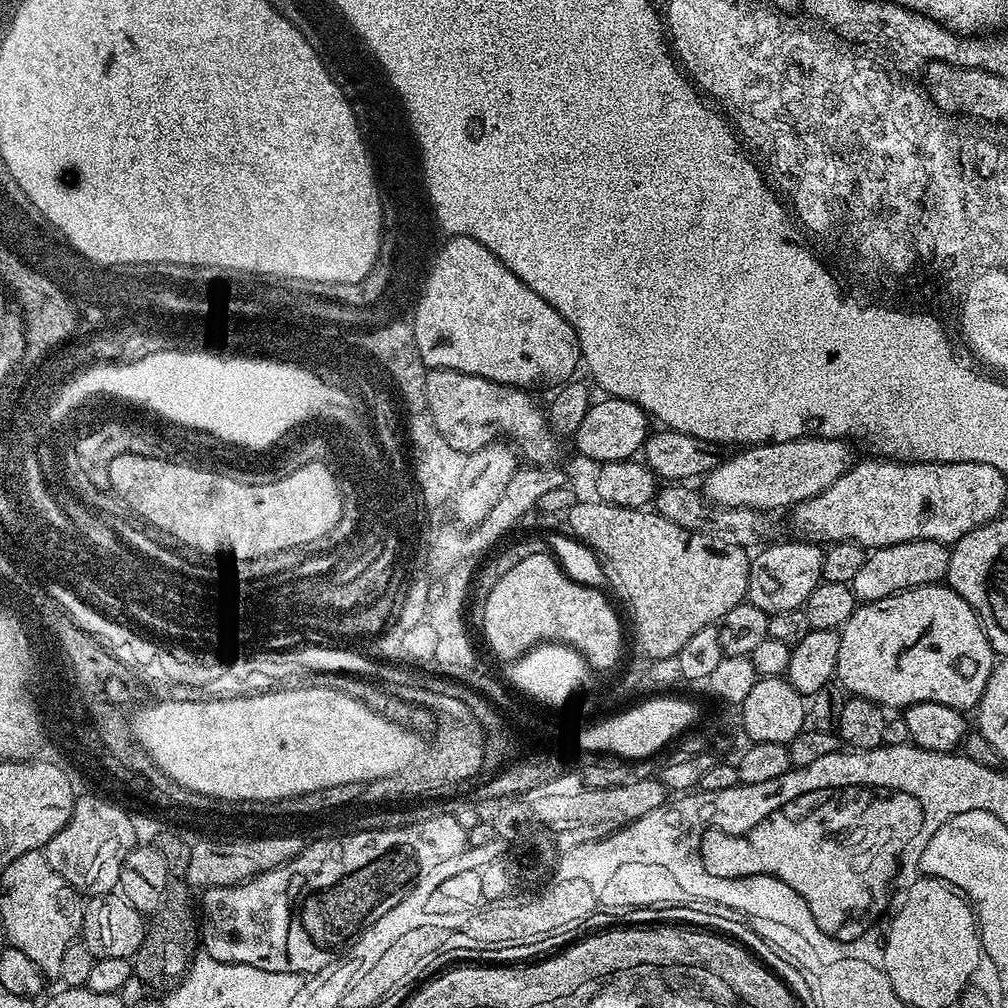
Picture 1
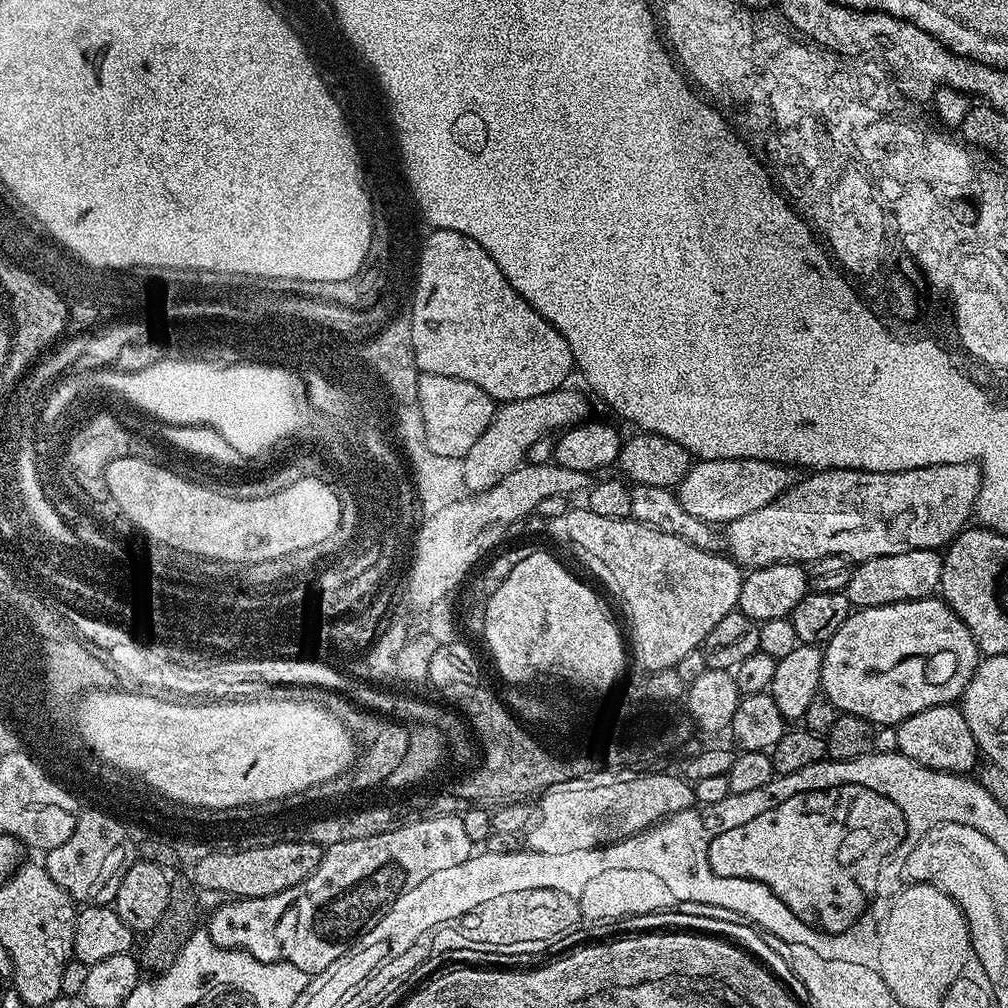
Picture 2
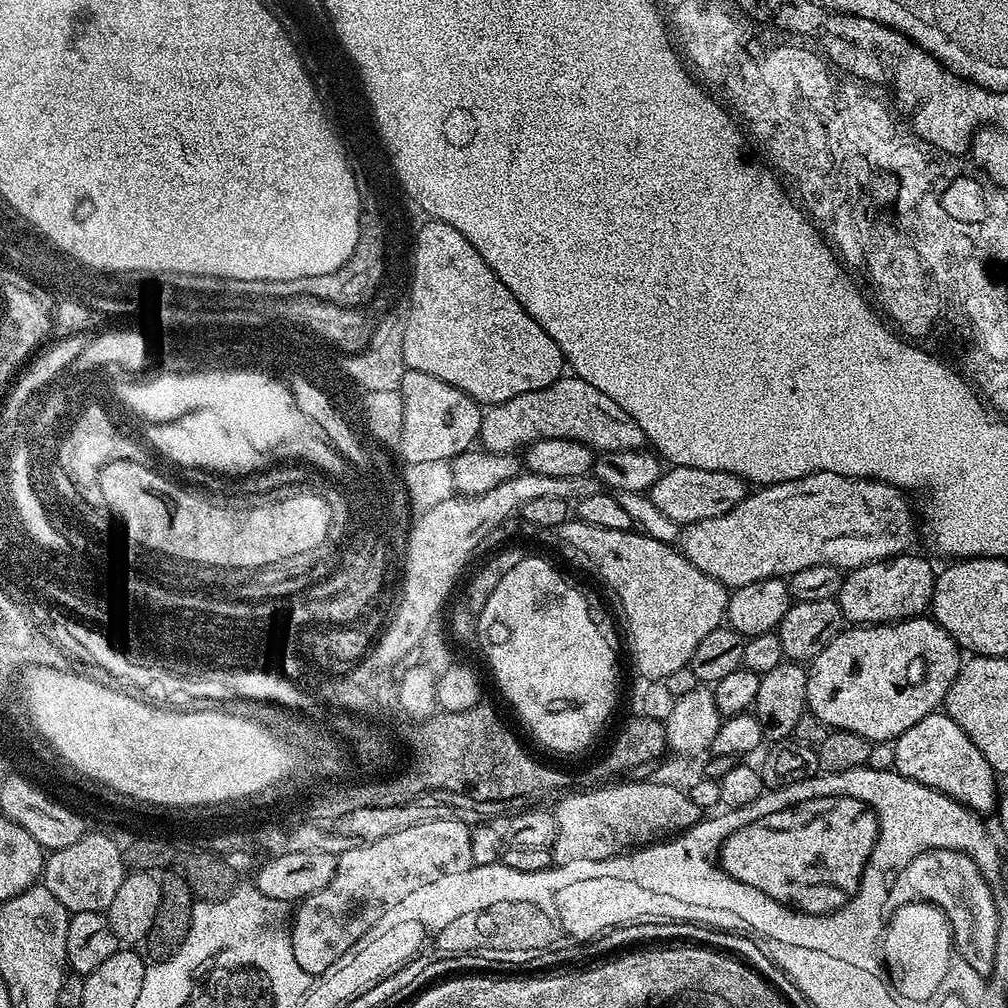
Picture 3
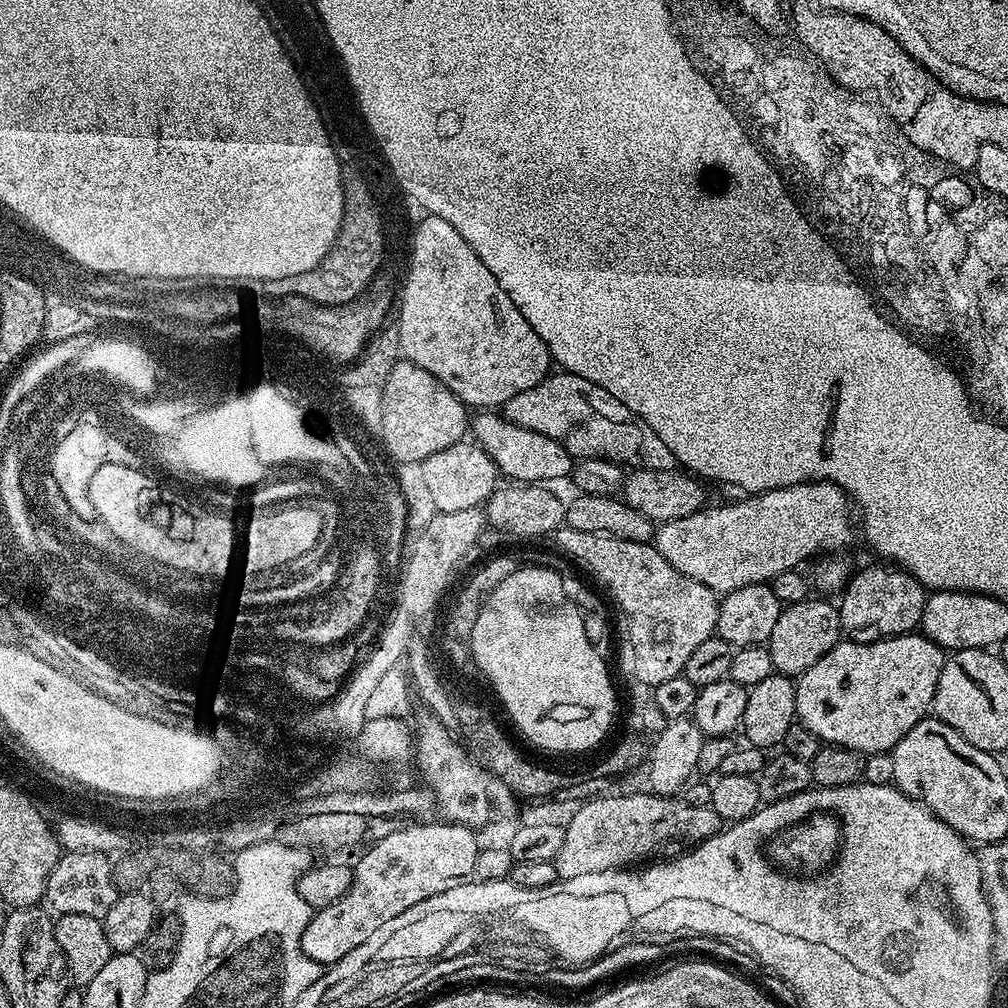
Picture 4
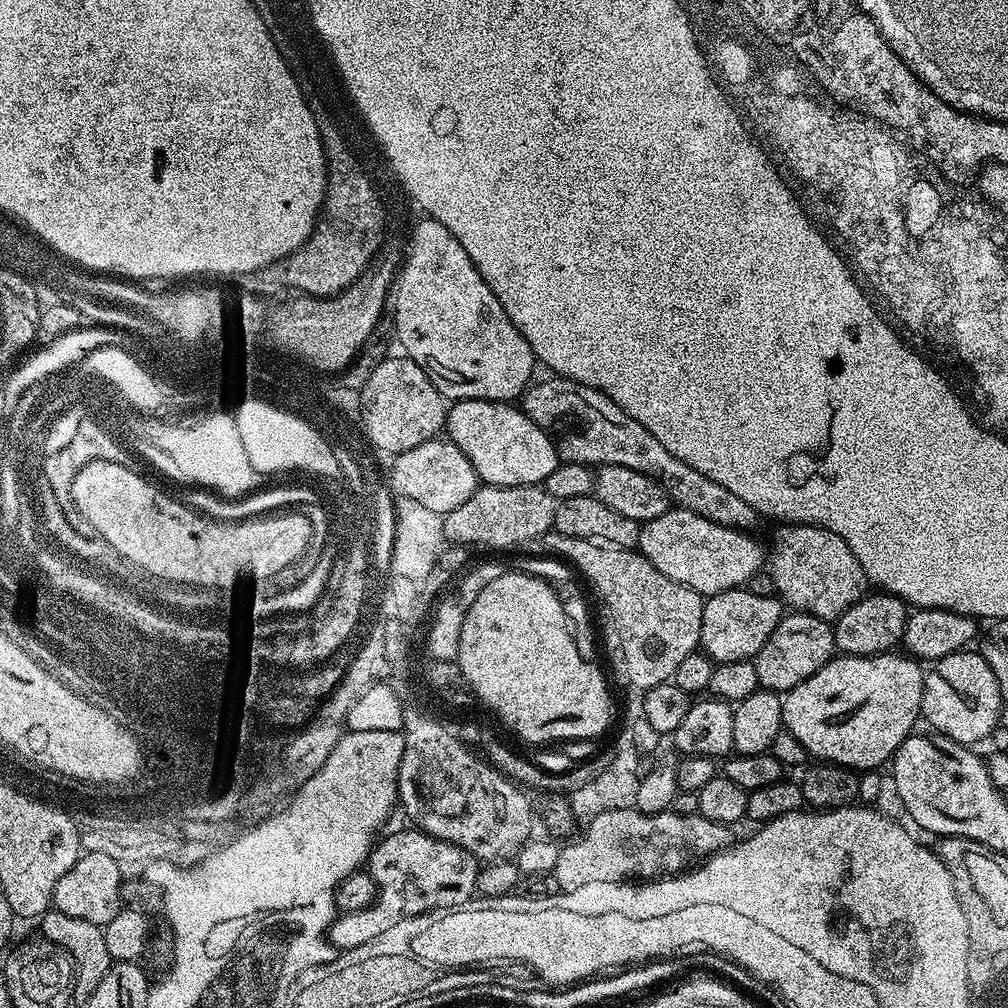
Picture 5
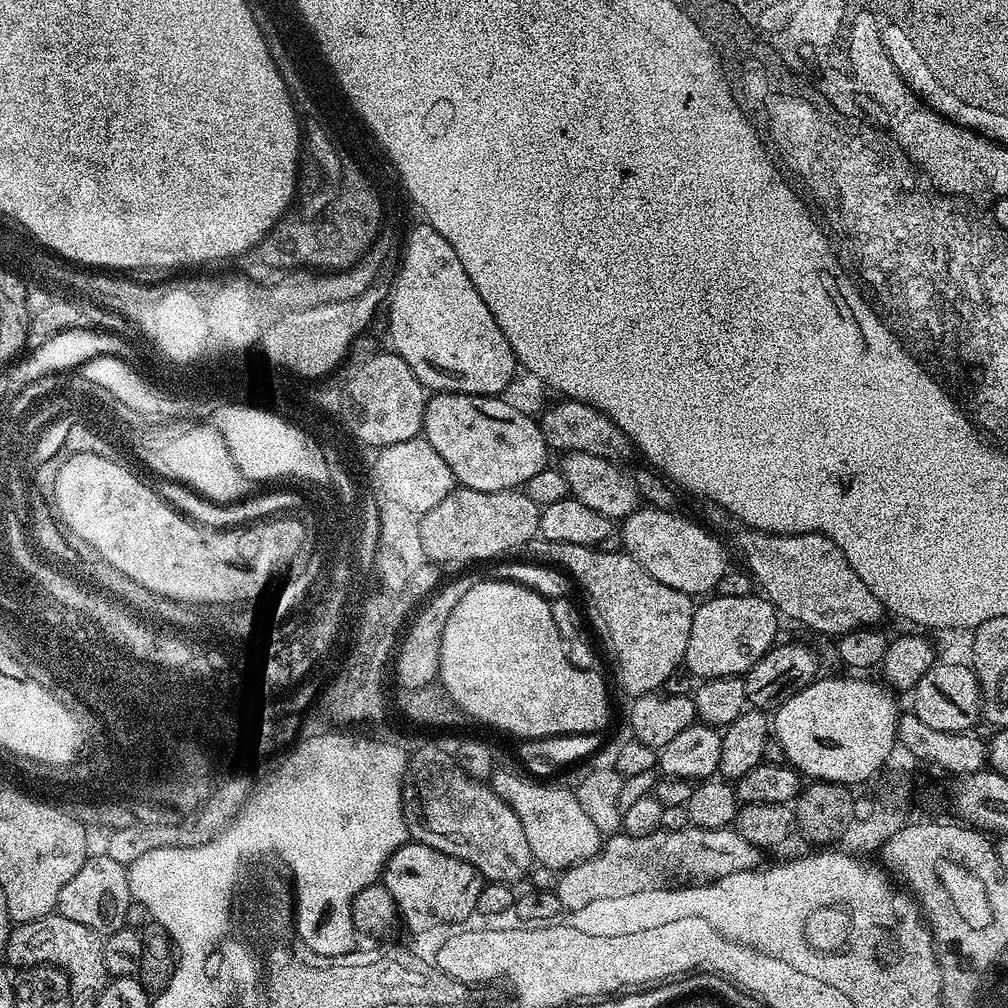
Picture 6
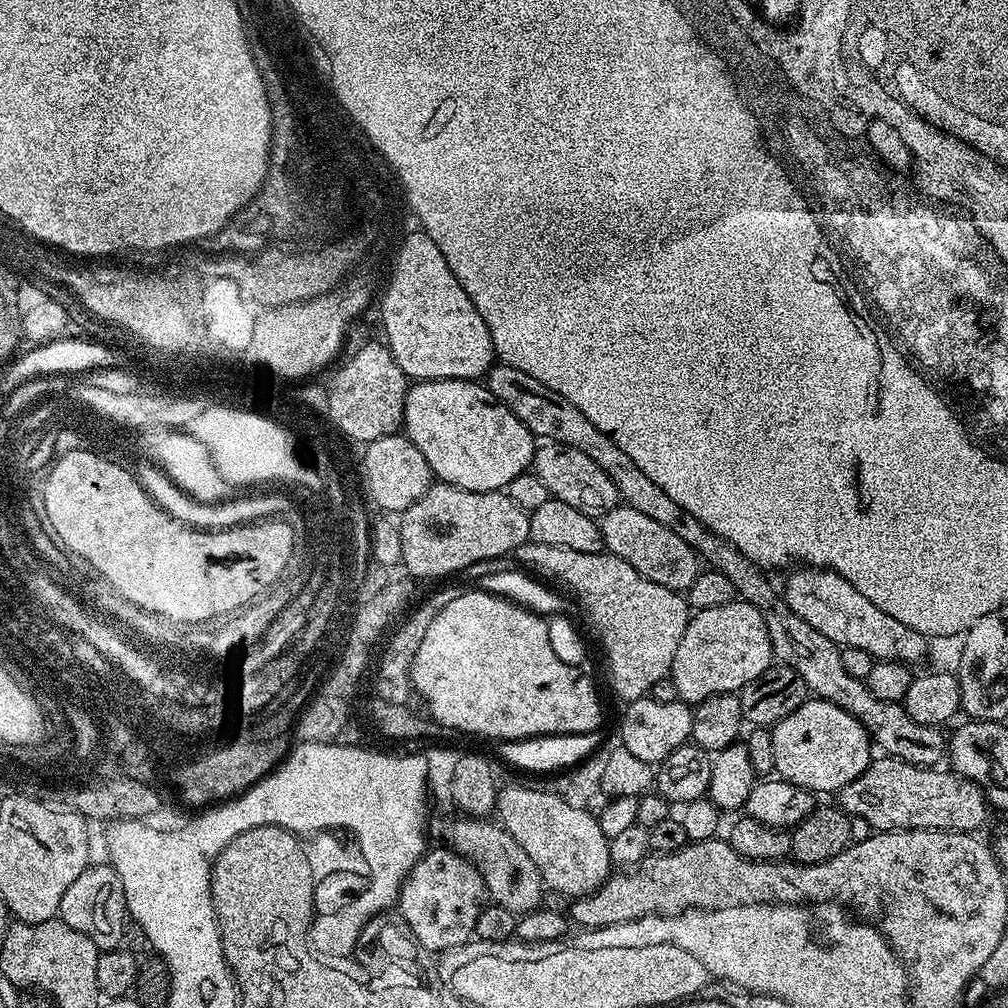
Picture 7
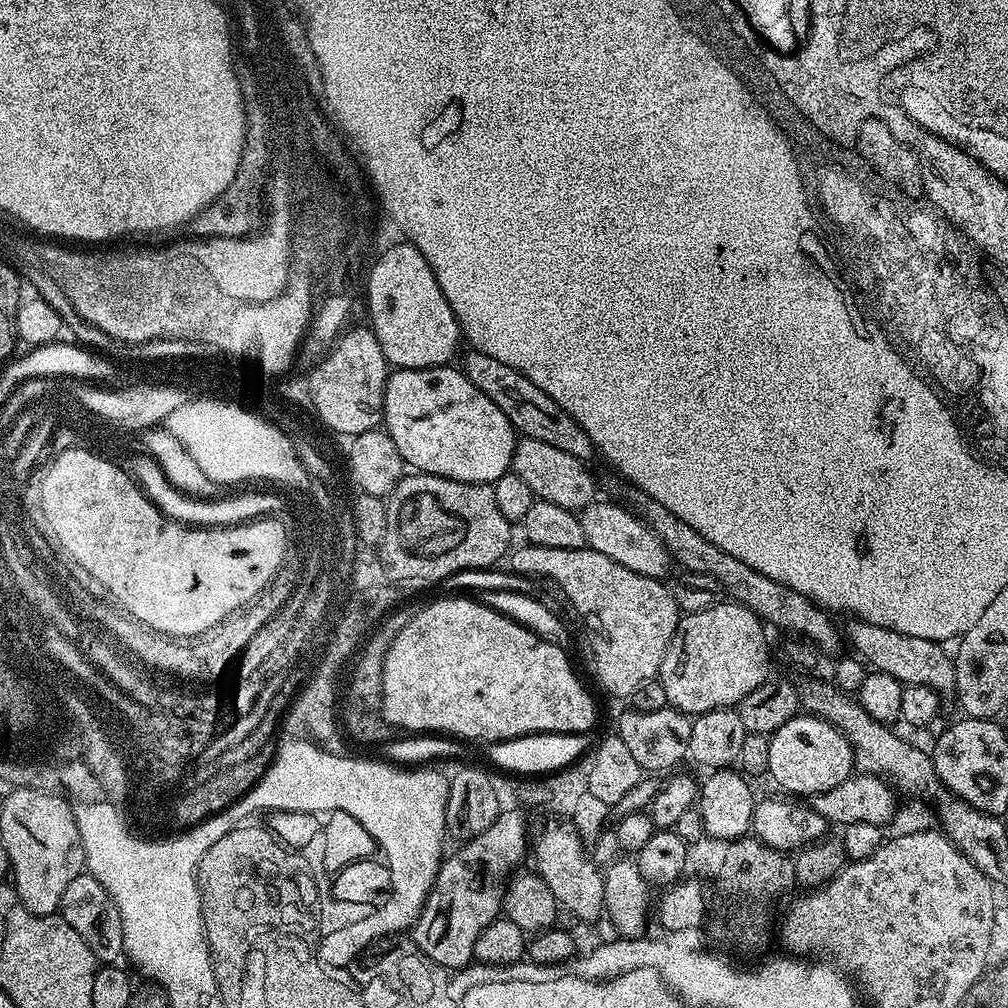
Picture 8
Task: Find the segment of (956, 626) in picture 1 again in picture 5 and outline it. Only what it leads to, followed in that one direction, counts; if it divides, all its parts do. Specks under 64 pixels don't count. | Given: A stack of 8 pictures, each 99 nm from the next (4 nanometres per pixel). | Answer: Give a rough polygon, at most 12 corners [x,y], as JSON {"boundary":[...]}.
{"boundary":[[833,655],[782,696],[825,764],[887,765],[921,719],[921,661]]}

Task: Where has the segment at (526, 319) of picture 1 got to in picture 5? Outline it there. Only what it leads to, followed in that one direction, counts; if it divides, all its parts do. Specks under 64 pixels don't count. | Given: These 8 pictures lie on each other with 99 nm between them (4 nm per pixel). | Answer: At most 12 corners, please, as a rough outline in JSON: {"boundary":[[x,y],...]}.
{"boundary":[[420,218],[394,336],[449,401],[512,402],[538,361],[470,254]]}

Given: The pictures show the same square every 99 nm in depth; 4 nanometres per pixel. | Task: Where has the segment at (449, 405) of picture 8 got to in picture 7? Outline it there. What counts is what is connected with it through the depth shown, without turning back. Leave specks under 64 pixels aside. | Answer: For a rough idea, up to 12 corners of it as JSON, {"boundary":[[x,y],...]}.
{"boundary":[[422,380],[402,432],[437,481],[507,489],[532,432],[483,383]]}

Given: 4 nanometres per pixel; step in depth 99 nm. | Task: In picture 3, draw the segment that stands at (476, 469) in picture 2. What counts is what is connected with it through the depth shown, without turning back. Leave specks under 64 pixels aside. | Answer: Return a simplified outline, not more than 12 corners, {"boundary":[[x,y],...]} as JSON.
{"boundary":[[571,374],[485,407],[483,451],[646,444],[618,402]]}

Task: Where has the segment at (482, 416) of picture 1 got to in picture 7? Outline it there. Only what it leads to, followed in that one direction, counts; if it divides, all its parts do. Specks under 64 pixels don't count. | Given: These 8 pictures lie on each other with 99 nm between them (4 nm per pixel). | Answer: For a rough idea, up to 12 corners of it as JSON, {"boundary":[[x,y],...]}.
{"boundary":[[364,349],[336,376],[330,413],[367,442],[404,423],[409,377]]}

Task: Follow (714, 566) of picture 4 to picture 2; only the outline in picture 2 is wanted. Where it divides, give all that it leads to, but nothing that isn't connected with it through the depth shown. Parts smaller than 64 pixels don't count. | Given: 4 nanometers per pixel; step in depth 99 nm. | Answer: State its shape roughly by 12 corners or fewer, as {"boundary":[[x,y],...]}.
{"boundary":[[975,462],[825,468],[726,525],[741,569],[943,549]]}

